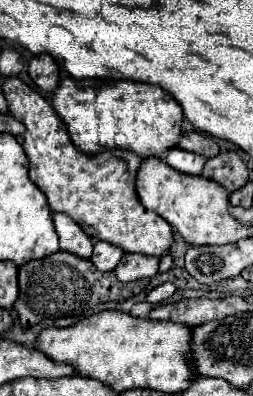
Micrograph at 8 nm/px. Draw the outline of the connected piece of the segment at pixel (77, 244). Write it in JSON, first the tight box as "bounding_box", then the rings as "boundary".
{"bounding_box":[54,214,92,258],"boundary":[[[54,214],[54,226],[60,236],[60,250],[72,252],[80,258],[90,258],[92,256],[92,240],[84,234],[84,230],[64,214]]]}

